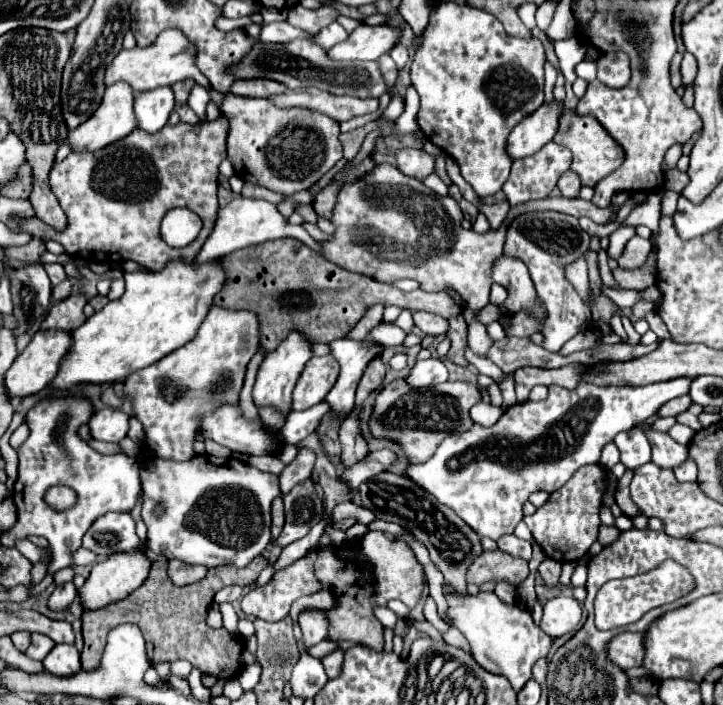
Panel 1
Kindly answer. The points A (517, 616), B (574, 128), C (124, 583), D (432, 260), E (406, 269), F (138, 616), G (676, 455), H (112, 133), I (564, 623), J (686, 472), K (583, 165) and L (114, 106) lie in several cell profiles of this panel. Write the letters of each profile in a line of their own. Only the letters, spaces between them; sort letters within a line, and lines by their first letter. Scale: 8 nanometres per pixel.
A
B K
C
D E
F
G
H L
I
J

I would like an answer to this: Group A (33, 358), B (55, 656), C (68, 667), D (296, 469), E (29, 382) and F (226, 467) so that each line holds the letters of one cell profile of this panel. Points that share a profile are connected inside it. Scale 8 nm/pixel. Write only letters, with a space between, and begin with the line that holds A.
A E
B C
D
F

